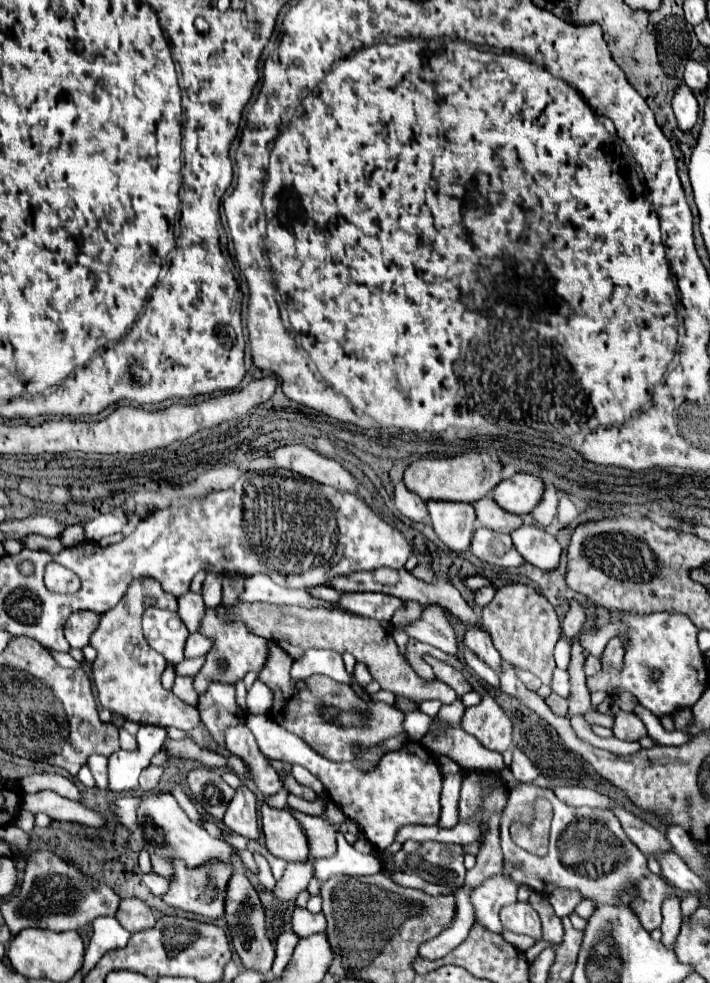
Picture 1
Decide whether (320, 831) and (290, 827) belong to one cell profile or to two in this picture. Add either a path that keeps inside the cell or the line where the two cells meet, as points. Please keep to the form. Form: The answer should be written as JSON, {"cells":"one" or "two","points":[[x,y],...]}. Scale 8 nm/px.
{"cells":"two","points":[[291,809],[292,814],[298,819],[298,822],[300,822],[300,824],[304,827],[304,830],[306,831],[311,857]]}

